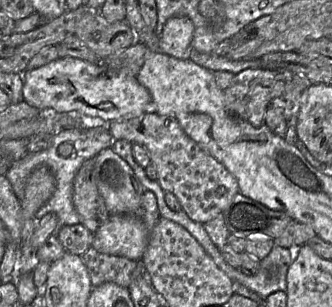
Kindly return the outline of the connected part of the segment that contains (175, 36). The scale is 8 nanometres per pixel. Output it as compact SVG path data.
M185 16L169 18L158 37L161 53L183 60L188 59L194 36L194 25Z

